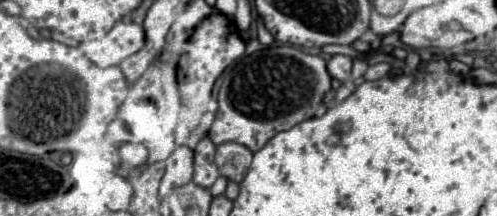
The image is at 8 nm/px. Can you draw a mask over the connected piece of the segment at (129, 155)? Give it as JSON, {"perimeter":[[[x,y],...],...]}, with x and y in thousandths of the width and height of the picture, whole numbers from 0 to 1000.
{"perimeter":[[[252,667],[252,676],[243,676],[243,722],[260,759],[284,759],[284,750],[292,750],[292,731],[296,731],[292,704],[296,694],[288,676],[276,676],[276,667]]]}

